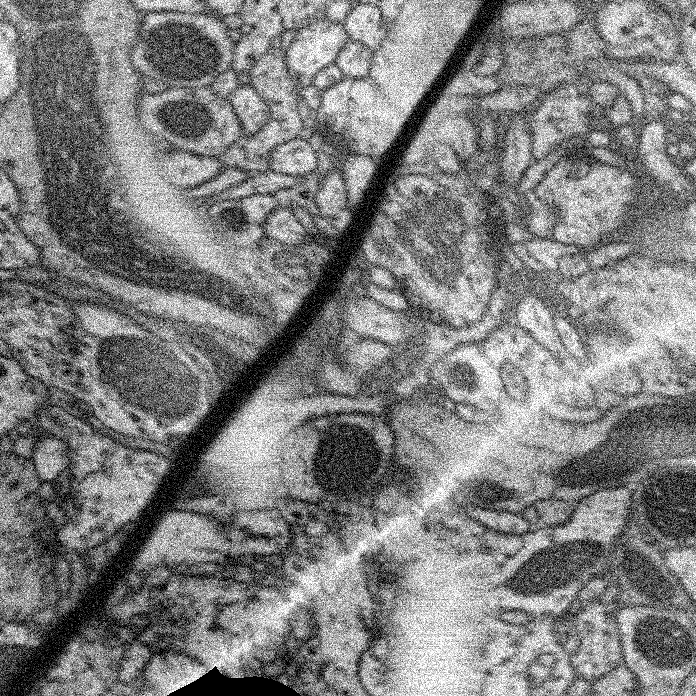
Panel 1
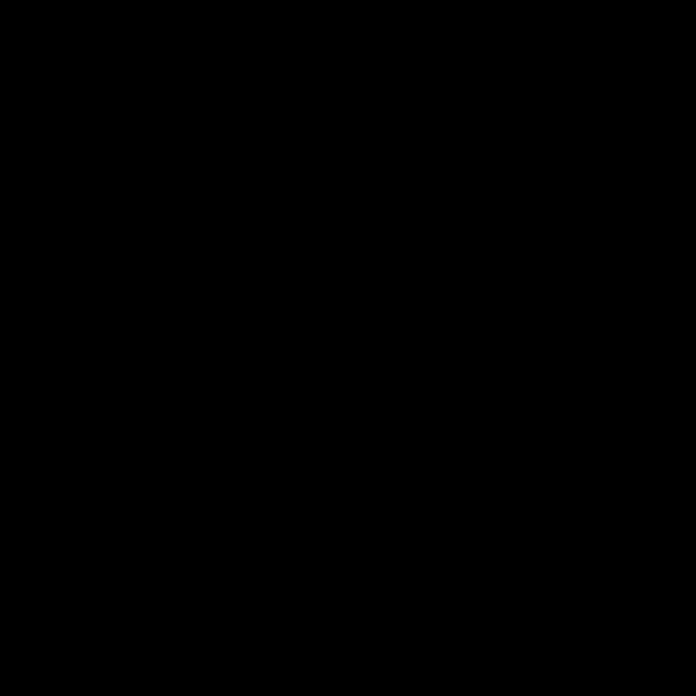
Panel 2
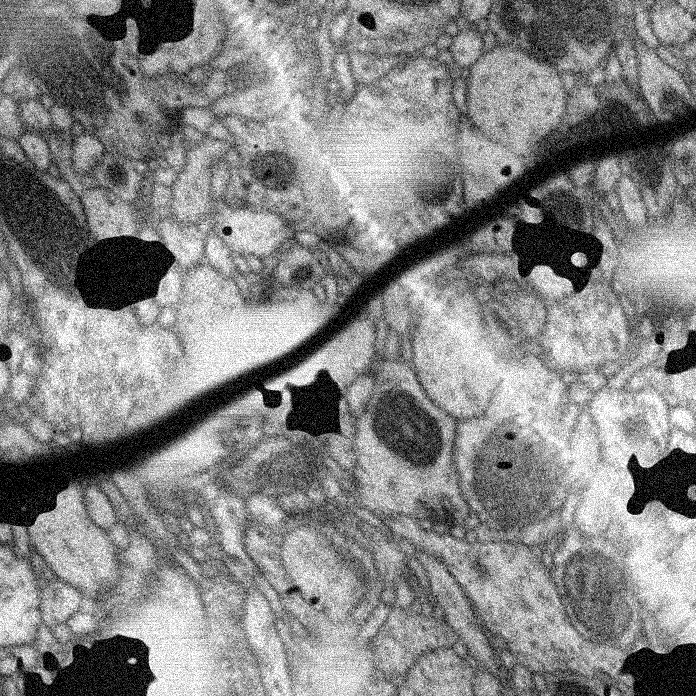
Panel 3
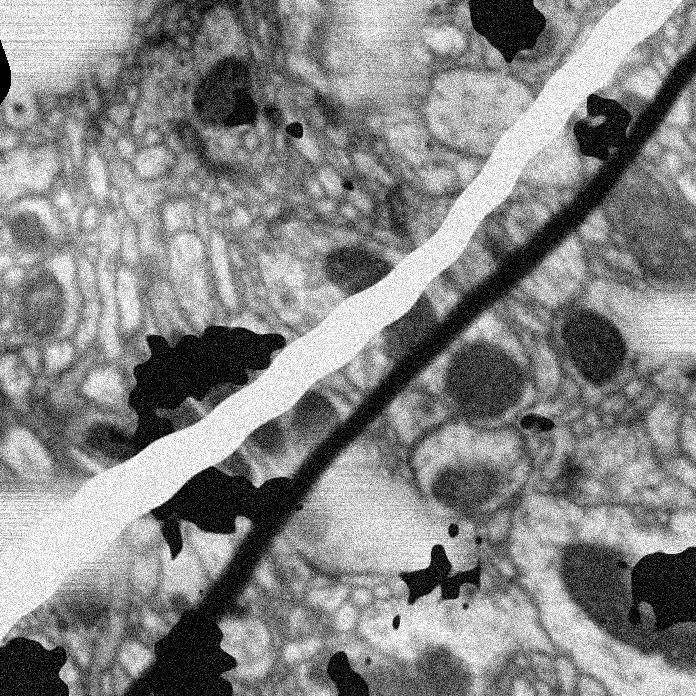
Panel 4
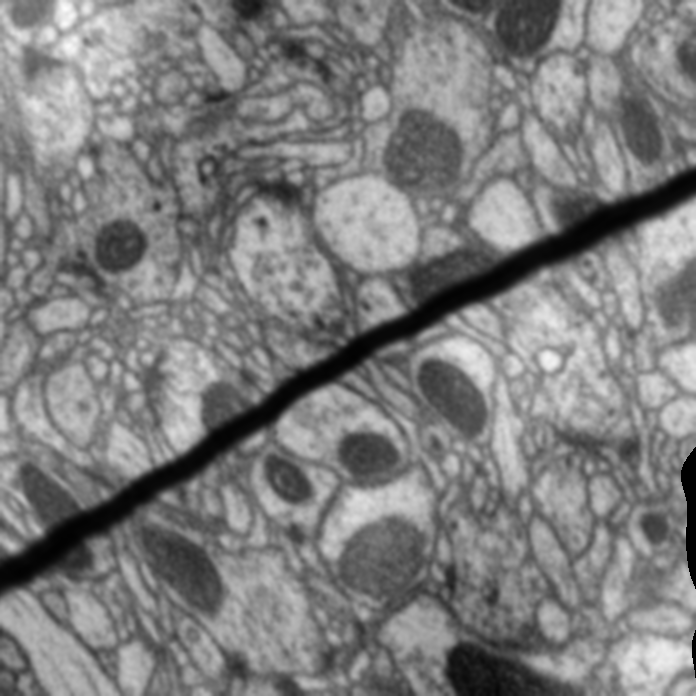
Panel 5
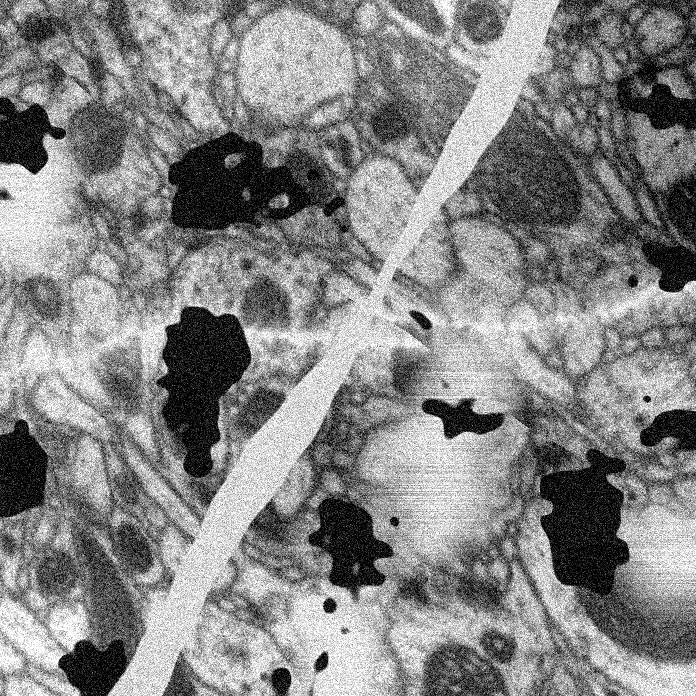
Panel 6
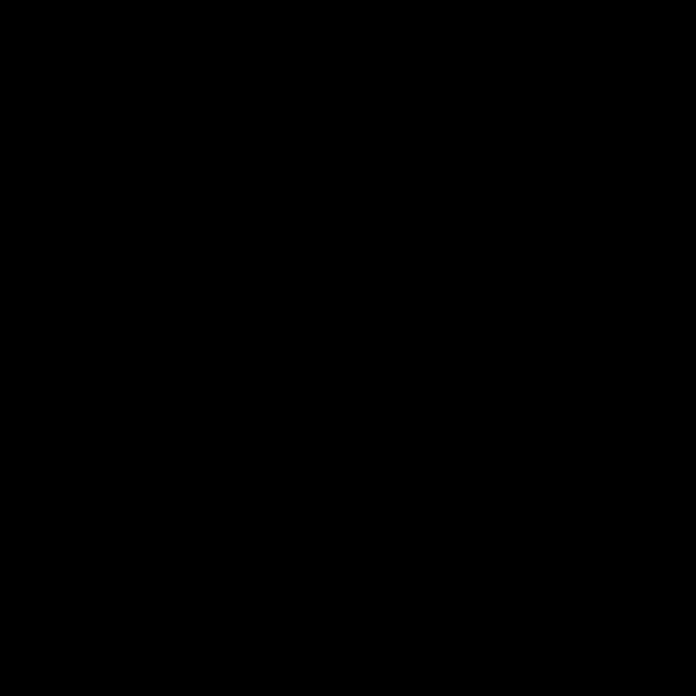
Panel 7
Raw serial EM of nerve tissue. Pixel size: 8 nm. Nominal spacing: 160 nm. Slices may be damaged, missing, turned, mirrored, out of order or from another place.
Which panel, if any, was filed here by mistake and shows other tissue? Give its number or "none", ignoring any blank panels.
1

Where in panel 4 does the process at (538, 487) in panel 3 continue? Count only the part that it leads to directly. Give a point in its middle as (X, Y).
(467, 473)

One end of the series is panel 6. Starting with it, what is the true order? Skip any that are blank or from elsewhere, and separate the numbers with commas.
6, 4, 5, 3

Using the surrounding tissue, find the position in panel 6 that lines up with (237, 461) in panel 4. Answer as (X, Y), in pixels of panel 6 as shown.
(113, 431)

